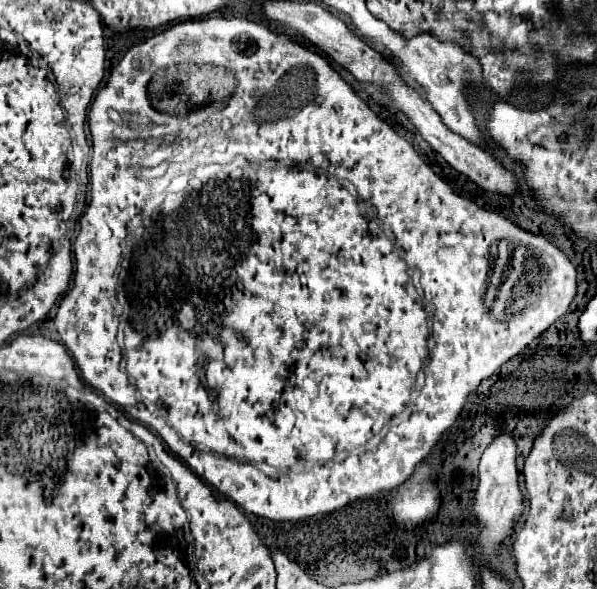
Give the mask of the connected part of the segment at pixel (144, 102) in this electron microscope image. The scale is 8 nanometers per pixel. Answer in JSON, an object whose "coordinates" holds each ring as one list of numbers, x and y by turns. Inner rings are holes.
{"coordinates":[[241,17,193,19,193,21,183,21,183,23,171,25,169,29,153,35,145,43,131,47,125,53,125,57,121,59,121,63,111,71,111,77,109,77,107,85,97,93,97,97,95,97,95,101,93,101,93,105,89,109,89,131,91,131,91,139,93,139,93,157,91,157,91,173,89,173,91,201,89,201,89,207,87,207,87,211,83,213,83,217,79,221,81,223,81,231,79,231,79,235,75,239,75,251,73,251,75,253,75,277,73,277,71,289,59,301,57,315,53,319,55,321,55,327,57,327,59,335,61,335,63,345,67,347,67,351,73,357,73,361,77,363,77,367,79,367,85,383,89,383,93,389,97,389,99,393,103,393,111,403,117,403,125,413,129,413,129,417,133,417,135,421,139,421,139,423,147,425,149,429,153,429,167,443,169,451,175,453,183,463,187,463,187,467,199,479,207,481,207,485,211,485,213,489,217,489,217,493,223,495,225,499,231,499,245,513,251,513,251,515,257,515,257,517,263,517,263,519,271,519,271,521,303,521,303,519,311,519,311,517,325,517,329,513,335,513,335,511,347,507,353,501,369,499,369,497,373,497,377,493,391,491,391,489,403,485,411,477,411,473,415,471,415,467,427,455,431,455,433,447,439,443,439,439,443,437,443,433,447,433,453,427,453,423,457,421,459,413,467,405,469,395,477,391,477,387,481,385,481,381,487,379,487,377,491,377,503,363,507,363,511,357,519,355,533,339,537,339,545,329,549,329,567,311,569,303,575,297,575,291,577,291,577,271,575,271,573,263,567,259,567,255,563,251,559,251,555,245,551,245,545,235,533,235,529,231,523,231,521,227,517,227,509,219,505,219,505,217,501,217,497,213,485,211,477,203,473,203,473,201,457,195,447,181,443,181,437,173,433,173,433,169,417,155,417,151,413,149,413,145,407,139,399,137,397,131,391,125,387,125,383,119,379,119,379,115,373,109,369,109,369,105,365,101,361,101,361,97,355,95,355,91,351,89,351,85,343,81,343,77,327,63,327,59,323,55,319,55,317,51,307,49,307,47,291,41,287,35,273,33,271,29,267,29,261,23,253,23,253,21,247,21,247,19,241,19],[187,91,189,91,189,95,195,95,195,103,175,103,175,97,179,97,179,95,183,95],[111,111,115,111,119,117,111,117],[399,247,401,247,405,259,401,257],[117,268,121,268,121,273,119,273,119,279,121,281,119,281,117,299,123,303,123,319,125,319,125,329,123,329,125,331,125,345,123,349,120,348,117,340,117,326,119,326,121,318,113,313,113,303,111,303,113,301,113,295,115,295,115,287,113,285,109,285,108,287,108,284,113,283,112,279,115,279,115,283,118,282,118,275,115,277,115,270],[161,277,167,277,167,303,159,303,161,301],[173,327,181,327,181,359,177,359,177,329,173,329],[428,359,429,363,424,368,424,385,423,387,418,387,417,383,415,383,417,373,423,367,423,362],[129,379,133,379,131,383,137,387,137,391,141,395,141,397,137,397,133,401,129,401]]}

